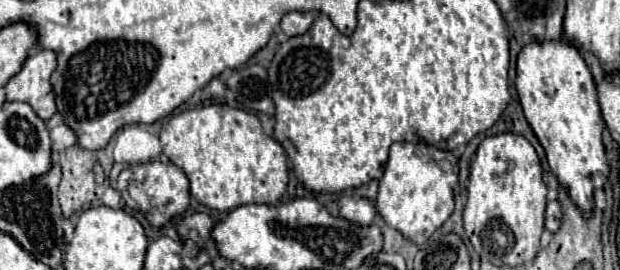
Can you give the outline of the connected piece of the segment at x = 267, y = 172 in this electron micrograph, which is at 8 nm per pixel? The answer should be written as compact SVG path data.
M212 104L204 108L184 110L180 114L174 114L162 126L160 142L162 142L162 152L170 158L170 162L186 172L190 180L192 196L208 208L230 212L244 204L270 204L270 202L278 202L280 196L286 192L288 164L286 164L284 148L262 132L262 124L258 116L248 114L244 110L228 108L226 104Z

